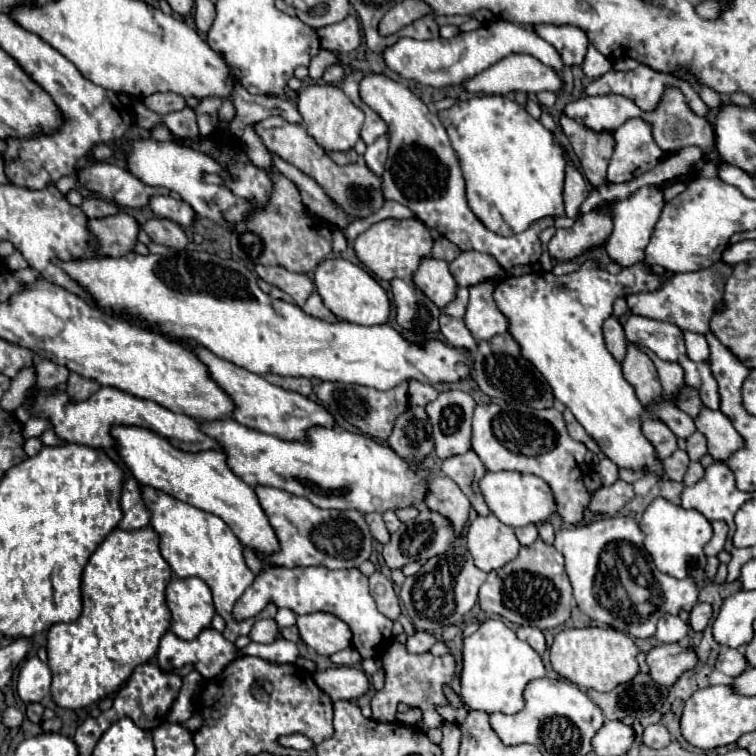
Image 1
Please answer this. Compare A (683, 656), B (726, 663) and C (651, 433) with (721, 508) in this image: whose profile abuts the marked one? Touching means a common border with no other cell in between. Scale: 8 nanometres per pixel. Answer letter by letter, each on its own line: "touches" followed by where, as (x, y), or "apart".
A: apart
B: apart
C: apart

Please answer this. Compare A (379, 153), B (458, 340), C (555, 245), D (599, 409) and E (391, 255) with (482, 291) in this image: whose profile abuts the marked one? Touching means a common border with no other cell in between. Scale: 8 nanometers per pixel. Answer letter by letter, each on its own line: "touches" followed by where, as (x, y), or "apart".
A: apart
B: touches (468, 330)
C: apart
D: touches (498, 308)
E: apart

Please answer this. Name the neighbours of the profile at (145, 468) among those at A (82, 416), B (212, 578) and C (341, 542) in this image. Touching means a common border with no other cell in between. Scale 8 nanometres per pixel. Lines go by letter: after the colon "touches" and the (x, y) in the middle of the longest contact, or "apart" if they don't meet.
A: touches (160, 435)
B: touches (199, 508)
C: touches (268, 523)

